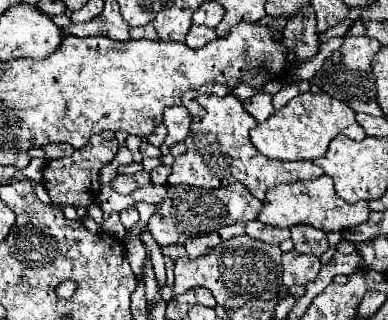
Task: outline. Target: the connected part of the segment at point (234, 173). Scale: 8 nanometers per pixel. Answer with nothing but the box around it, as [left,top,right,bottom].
[169,96,323,200]

